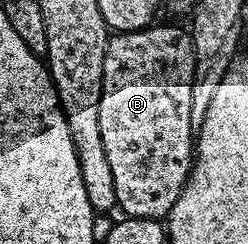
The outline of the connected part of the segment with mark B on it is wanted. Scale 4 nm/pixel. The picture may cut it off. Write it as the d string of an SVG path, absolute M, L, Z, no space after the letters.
M158 24L136 32L121 32L108 39L99 107L101 142L105 142L105 158L109 158L109 170L113 170L118 211L124 217L150 220L163 220L171 213L181 190L187 185L193 163L191 107L195 51L191 33L186 27Z

